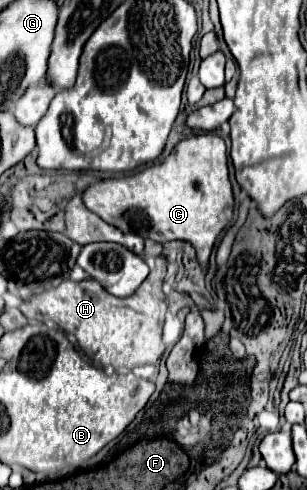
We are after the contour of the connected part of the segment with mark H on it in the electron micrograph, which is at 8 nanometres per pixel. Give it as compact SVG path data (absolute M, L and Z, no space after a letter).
M158 256L148 278L128 298L114 298L92 278L75 282L68 277L66 282L62 282L54 290L33 292L28 302L20 304L20 310L26 318L54 322L64 332L74 332L80 348L96 366L132 370L142 364L156 364L164 354L162 342L162 326L166 314L166 296L162 292L164 276L166 258Z

